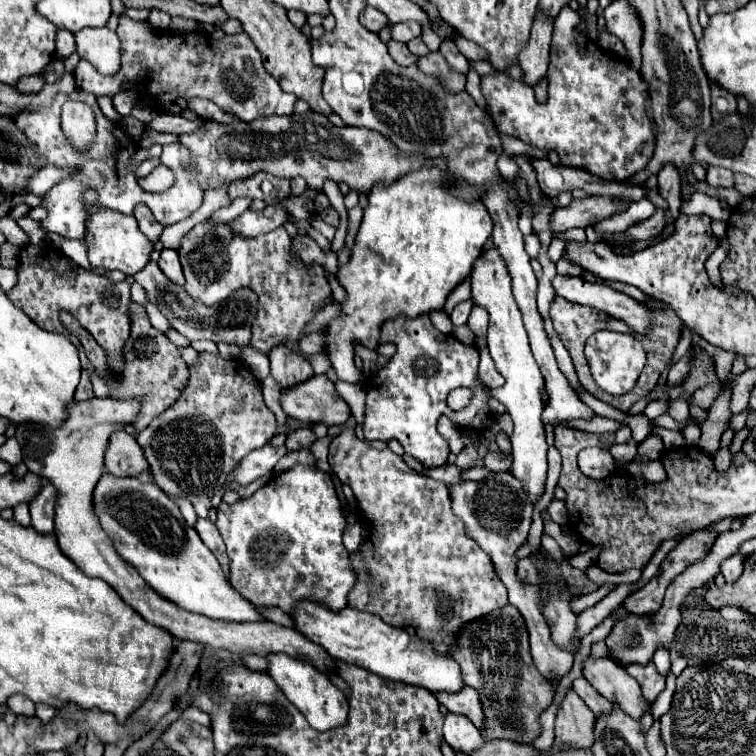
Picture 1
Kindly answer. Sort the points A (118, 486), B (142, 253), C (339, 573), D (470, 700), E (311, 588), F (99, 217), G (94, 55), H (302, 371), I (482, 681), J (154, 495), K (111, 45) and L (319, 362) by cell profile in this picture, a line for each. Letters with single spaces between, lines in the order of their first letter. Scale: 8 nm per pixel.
A J
B F
C E
D
G K
H
I
L

